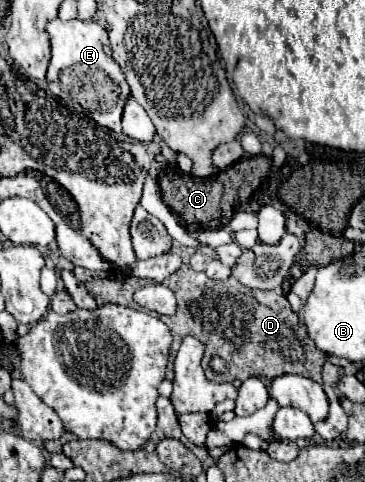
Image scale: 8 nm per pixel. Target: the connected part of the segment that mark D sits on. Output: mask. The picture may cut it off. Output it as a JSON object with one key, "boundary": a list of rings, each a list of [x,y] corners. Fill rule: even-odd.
{"boundary":[[[182,264],[174,275],[164,279],[164,285],[168,285],[178,299],[178,311],[172,317],[164,317],[164,323],[170,327],[174,337],[166,379],[174,377],[172,359],[176,357],[176,349],[180,347],[182,337],[194,335],[206,345],[202,367],[212,381],[244,381],[252,375],[274,379],[278,375],[296,373],[322,383],[322,363],[326,353],[320,351],[308,337],[306,325],[300,323],[284,295],[276,291],[252,291],[234,277],[226,279],[224,287],[220,281],[210,279],[204,272],[192,270],[189,264]],[[216,355],[226,361],[226,373],[218,373],[210,367],[210,359]]]}

